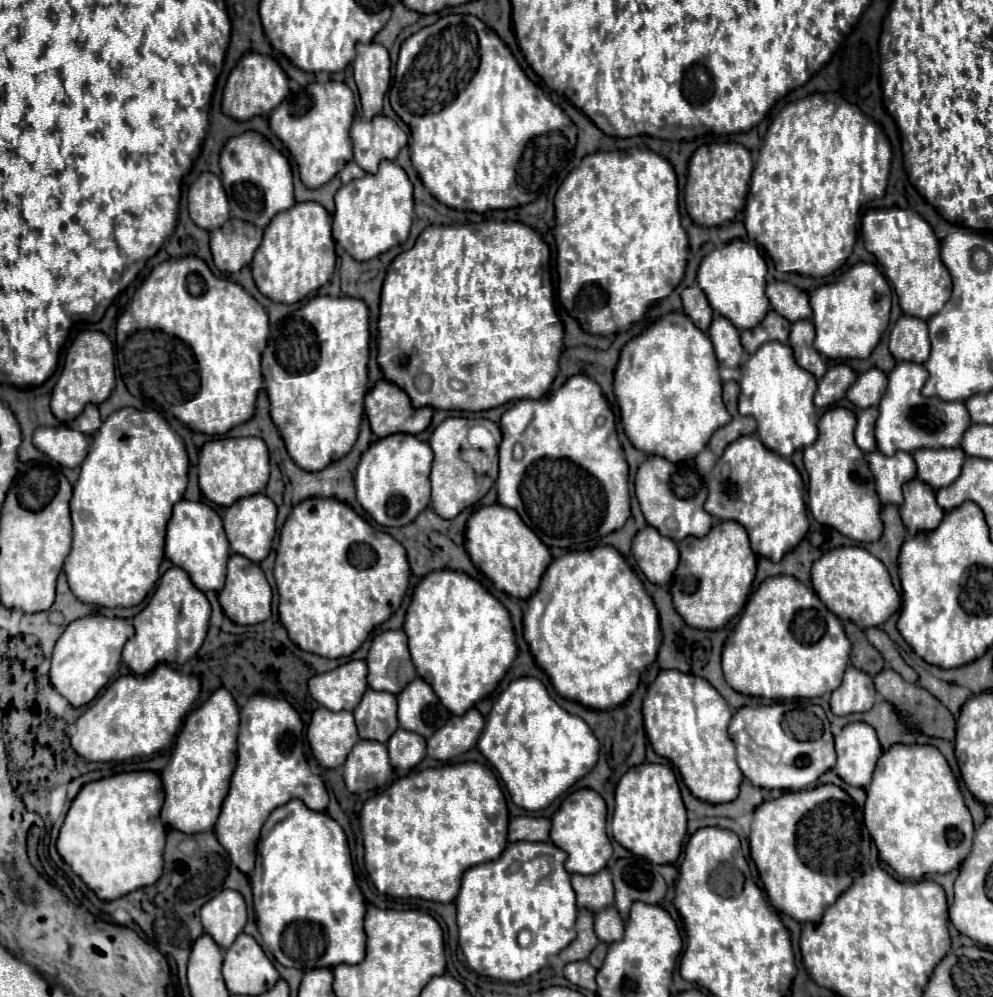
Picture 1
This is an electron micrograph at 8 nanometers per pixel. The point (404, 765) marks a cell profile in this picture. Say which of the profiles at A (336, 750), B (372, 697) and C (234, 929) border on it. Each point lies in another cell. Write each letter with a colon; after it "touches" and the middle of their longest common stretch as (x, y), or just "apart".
A: apart
B: touches (391, 735)
C: apart

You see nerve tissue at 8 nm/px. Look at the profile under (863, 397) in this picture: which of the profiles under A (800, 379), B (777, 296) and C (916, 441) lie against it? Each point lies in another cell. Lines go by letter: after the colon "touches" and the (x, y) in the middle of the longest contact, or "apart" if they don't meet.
A: apart
B: apart
C: touches (885, 390)

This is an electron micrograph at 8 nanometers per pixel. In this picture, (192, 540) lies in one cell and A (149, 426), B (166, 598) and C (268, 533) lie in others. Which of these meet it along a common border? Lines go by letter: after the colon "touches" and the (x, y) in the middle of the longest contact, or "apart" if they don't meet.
A: touches (167, 525)
B: touches (189, 578)
C: touches (225, 533)

